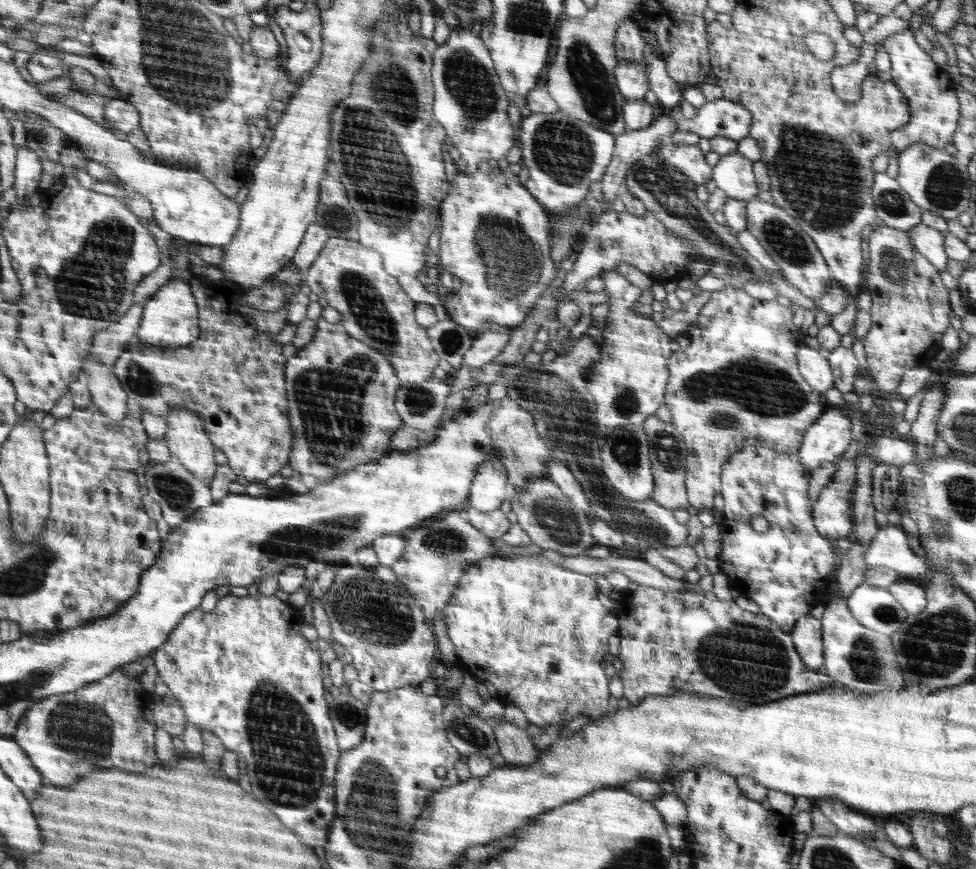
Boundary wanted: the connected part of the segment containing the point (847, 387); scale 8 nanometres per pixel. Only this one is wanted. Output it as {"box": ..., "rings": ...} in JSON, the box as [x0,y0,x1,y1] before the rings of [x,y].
{"box":[827,345,859,393],"rings":[[[841,345],[830,351],[827,360],[833,370],[834,387],[841,393],[852,392],[854,381],[859,374],[858,362],[853,350]]]}

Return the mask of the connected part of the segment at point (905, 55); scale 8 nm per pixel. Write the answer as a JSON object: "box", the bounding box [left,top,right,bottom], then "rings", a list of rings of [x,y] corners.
{"box":[881,28,960,154],"rings":[[[909,28],[887,36],[881,46],[891,60],[891,82],[901,88],[902,95],[909,100],[910,112],[913,114],[908,124],[894,131],[893,149],[898,154],[917,144],[945,149],[952,144],[960,120],[960,104],[953,80],[944,68],[918,46],[914,33]]]}

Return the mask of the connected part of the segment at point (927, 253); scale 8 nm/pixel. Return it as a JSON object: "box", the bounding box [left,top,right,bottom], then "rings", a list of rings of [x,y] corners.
{"box":[909,224,949,270],"rings":[[[918,224],[909,230],[915,249],[938,270],[946,270],[949,256],[945,251],[945,234],[935,228]]]}

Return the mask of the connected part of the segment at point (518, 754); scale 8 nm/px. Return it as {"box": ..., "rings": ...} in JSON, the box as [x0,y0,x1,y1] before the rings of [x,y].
{"box":[491,718,539,764],"rings":[[[503,718],[491,720],[499,752],[509,764],[535,764],[539,759],[539,750],[530,739],[527,729],[505,721]]]}

